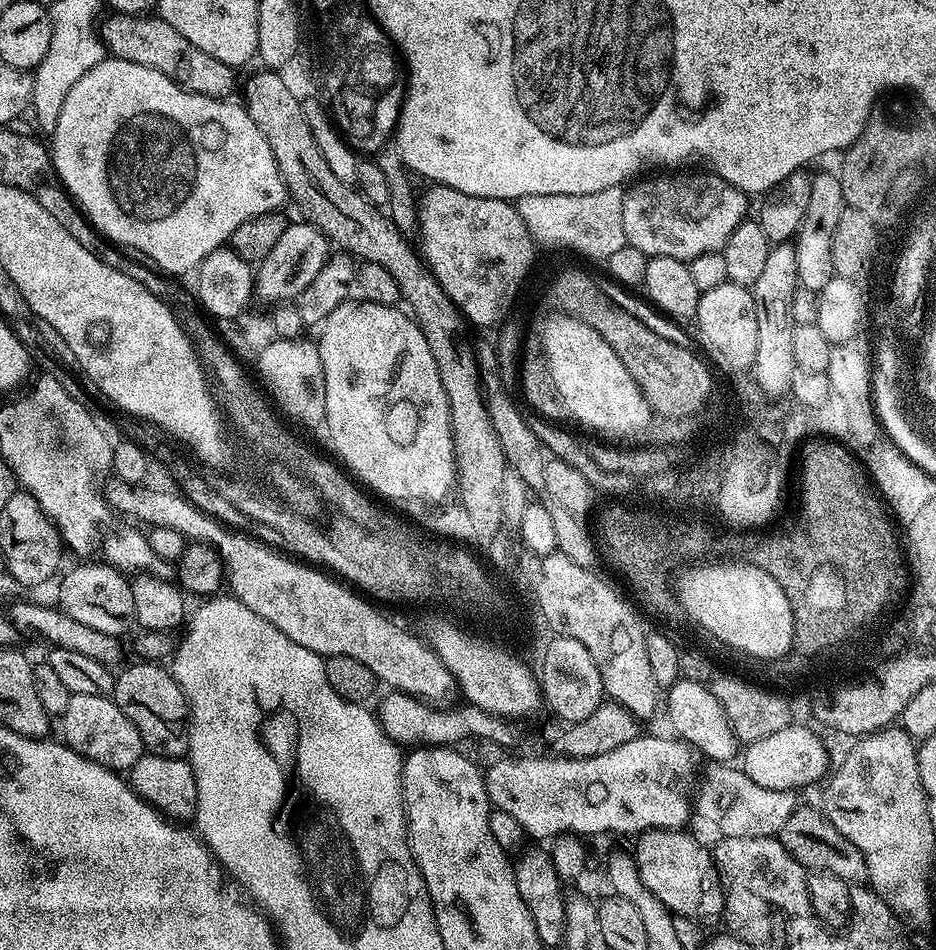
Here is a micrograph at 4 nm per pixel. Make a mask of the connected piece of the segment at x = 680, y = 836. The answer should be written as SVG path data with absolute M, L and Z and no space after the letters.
M652 828L635 837L634 855L638 874L646 882L646 890L658 898L678 916L688 916L697 922L705 922L711 916L719 917L724 911L724 888L716 869L713 853L699 844L688 830Z

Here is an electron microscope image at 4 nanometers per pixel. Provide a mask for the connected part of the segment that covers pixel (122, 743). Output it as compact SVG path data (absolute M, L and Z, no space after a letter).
M72 694L70 703L67 704L64 715L59 717L60 732L63 743L73 748L79 756L85 756L87 760L93 760L95 764L101 764L104 768L111 768L117 774L127 773L138 762L138 758L145 755L146 749L134 722L122 714L112 696L99 696L98 694Z

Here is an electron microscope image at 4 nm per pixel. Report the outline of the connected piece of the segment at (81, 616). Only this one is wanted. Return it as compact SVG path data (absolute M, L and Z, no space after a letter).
M80 564L66 572L60 584L58 604L66 615L74 618L74 622L82 622L93 630L102 630L102 634L118 637L123 637L124 632L134 628L134 594L132 581L127 575L124 577L118 569L108 564Z

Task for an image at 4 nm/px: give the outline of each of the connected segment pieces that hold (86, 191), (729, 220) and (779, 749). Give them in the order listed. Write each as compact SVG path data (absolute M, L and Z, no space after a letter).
M106 58L98 62L98 66L82 74L82 78L71 86L69 94L66 95L61 112L51 125L52 165L56 167L60 183L64 185L68 195L72 197L80 211L101 236L121 249L131 250L133 253L141 252L141 254L136 254L155 265L161 273L188 271L191 273L200 267L202 261L211 252L225 247L231 241L234 230L242 226L242 222L246 222L251 216L275 212L281 207L280 203L286 200L284 180L280 177L276 159L270 150L270 142L262 138L262 130L258 130L254 118L250 118L247 107L243 103L231 104L232 102L228 98L215 100L209 96L187 92L185 88L179 88L173 80L166 78L166 74L150 66L138 66L134 62Z
M680 170L675 174L652 174L637 179L625 191L622 202L622 230L627 247L642 250L649 258L665 256L685 262L702 254L723 252L730 234L734 234L734 230L738 230L740 223L749 215L748 200L749 193L738 190L721 176L707 170Z
M790 726L786 730L778 730L778 734L770 734L770 738L762 738L743 749L742 769L766 790L784 792L799 790L798 788L804 788L815 780L823 781L829 771L828 752L824 749L823 742L810 729L796 727Z

